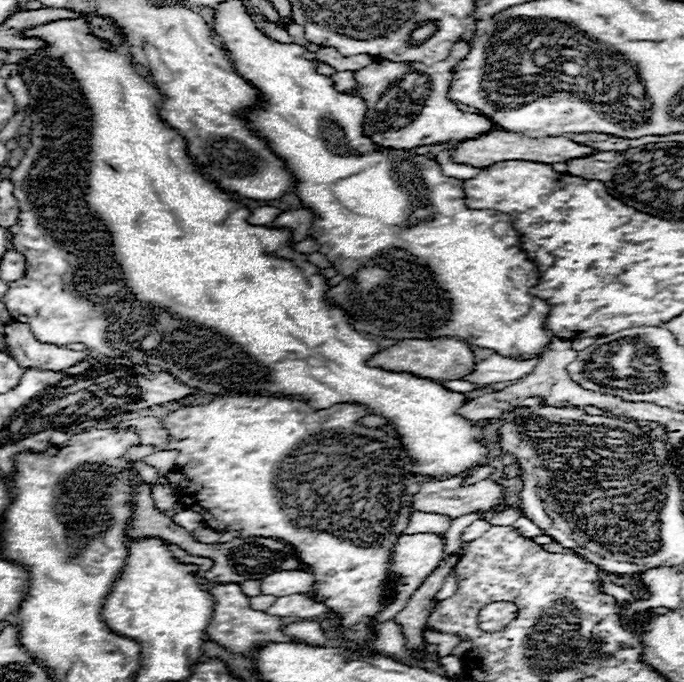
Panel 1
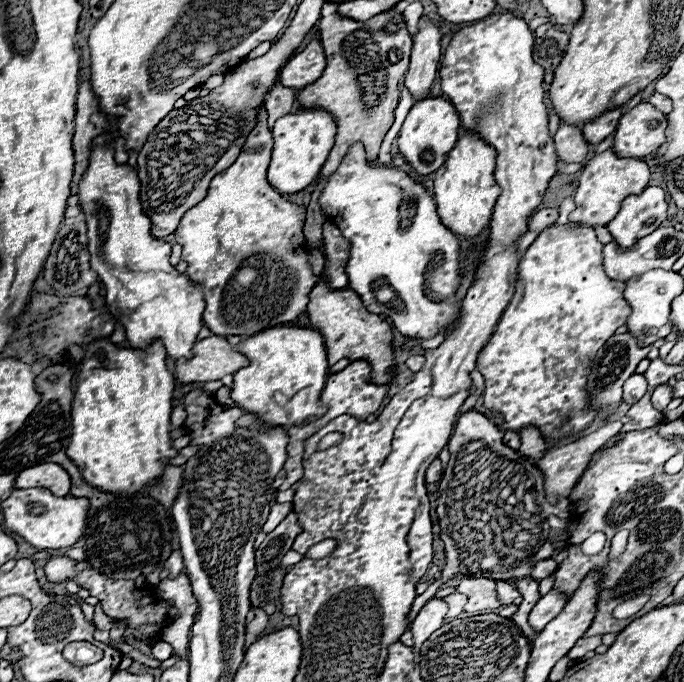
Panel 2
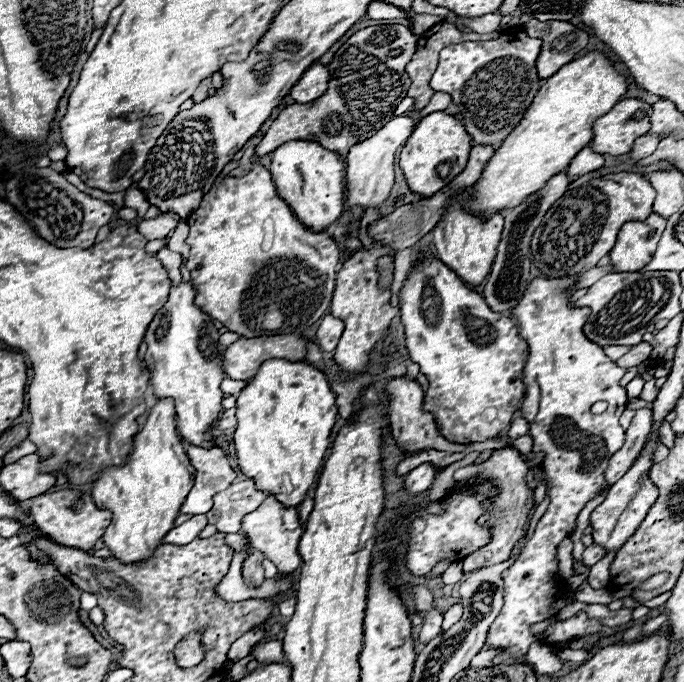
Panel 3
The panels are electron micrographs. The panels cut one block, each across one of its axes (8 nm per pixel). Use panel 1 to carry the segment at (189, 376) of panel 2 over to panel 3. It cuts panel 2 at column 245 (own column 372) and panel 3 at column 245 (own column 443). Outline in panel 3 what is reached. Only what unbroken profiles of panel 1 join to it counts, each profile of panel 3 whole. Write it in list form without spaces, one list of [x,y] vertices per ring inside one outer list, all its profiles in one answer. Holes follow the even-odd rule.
[[[296,334],[288,336],[260,336],[240,338],[232,342],[224,352],[224,374],[232,380],[250,380],[262,362],[270,358],[304,360],[306,340]]]

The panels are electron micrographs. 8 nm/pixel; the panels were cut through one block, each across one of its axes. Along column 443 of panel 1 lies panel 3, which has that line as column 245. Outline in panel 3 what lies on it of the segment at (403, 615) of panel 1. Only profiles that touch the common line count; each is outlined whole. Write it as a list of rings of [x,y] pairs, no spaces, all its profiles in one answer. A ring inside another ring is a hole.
[[[252,550],[250,556],[244,560],[242,578],[248,586],[260,586],[264,582],[264,568],[260,566],[262,560],[264,560],[264,554],[258,554],[258,550]]]

